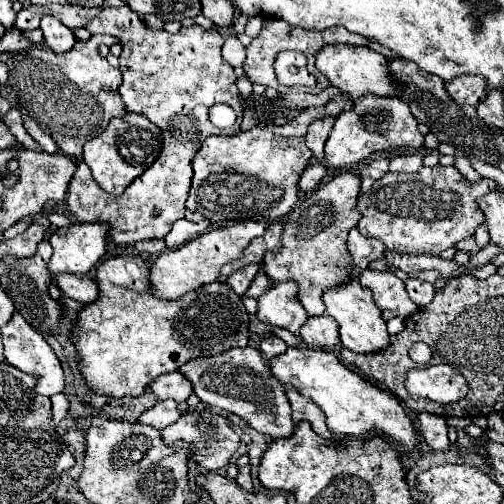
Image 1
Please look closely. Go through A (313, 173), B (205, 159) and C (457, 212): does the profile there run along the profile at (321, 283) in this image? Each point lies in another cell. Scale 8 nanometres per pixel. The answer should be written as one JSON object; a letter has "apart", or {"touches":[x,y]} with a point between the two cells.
{"A":{"touches":[316,188]},"B":{"touches":[290,210]},"C":{"touches":[358,210]}}

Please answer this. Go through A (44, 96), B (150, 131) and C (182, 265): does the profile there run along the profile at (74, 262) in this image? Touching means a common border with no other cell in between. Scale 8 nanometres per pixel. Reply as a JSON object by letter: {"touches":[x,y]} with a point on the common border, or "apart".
{"A":"apart","B":"apart","C":"apart"}

